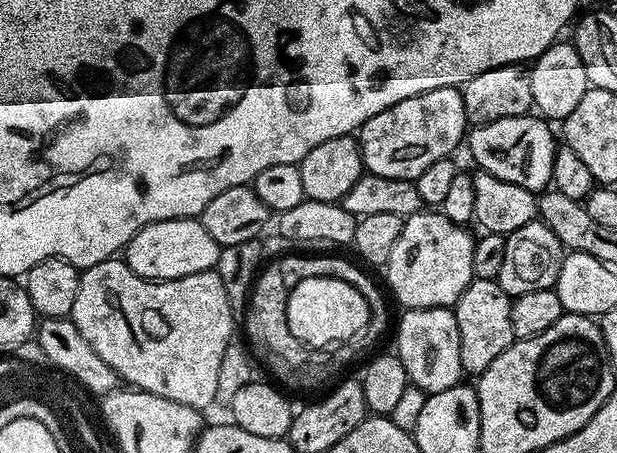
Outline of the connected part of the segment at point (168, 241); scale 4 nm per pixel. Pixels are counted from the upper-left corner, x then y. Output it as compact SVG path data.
M179 217L169 221L155 221L139 229L124 246L122 257L127 261L130 271L145 277L147 281L173 281L215 269L221 248L210 236L210 231L202 227L199 219Z

